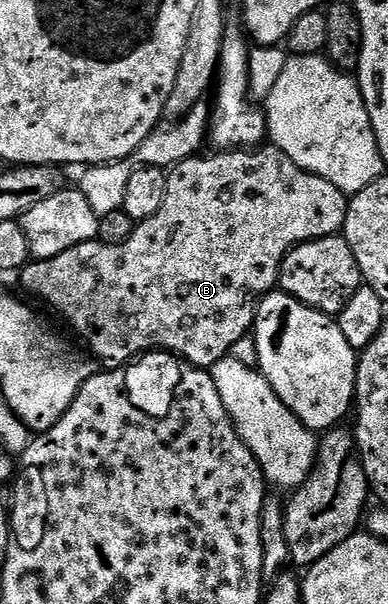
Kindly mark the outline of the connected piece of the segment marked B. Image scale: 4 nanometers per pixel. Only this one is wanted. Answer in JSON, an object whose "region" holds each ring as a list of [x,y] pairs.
{"region":[[[256,146],[251,150],[216,150],[211,154],[213,156],[208,157],[197,154],[172,165],[167,173],[166,198],[162,198],[158,214],[139,221],[133,227],[130,238],[126,238],[126,242],[102,244],[99,239],[88,240],[85,244],[79,244],[70,250],[62,250],[62,254],[49,260],[32,260],[25,264],[19,273],[21,286],[30,295],[45,300],[92,347],[97,361],[105,360],[108,363],[105,365],[108,366],[123,366],[141,354],[163,350],[179,356],[181,360],[197,368],[212,369],[218,361],[229,355],[231,348],[240,338],[253,331],[256,323],[256,306],[260,303],[262,294],[267,294],[277,287],[280,264],[284,261],[285,254],[297,244],[305,244],[307,240],[320,240],[324,236],[335,236],[343,229],[349,197],[324,178],[300,169],[278,147]]]}

